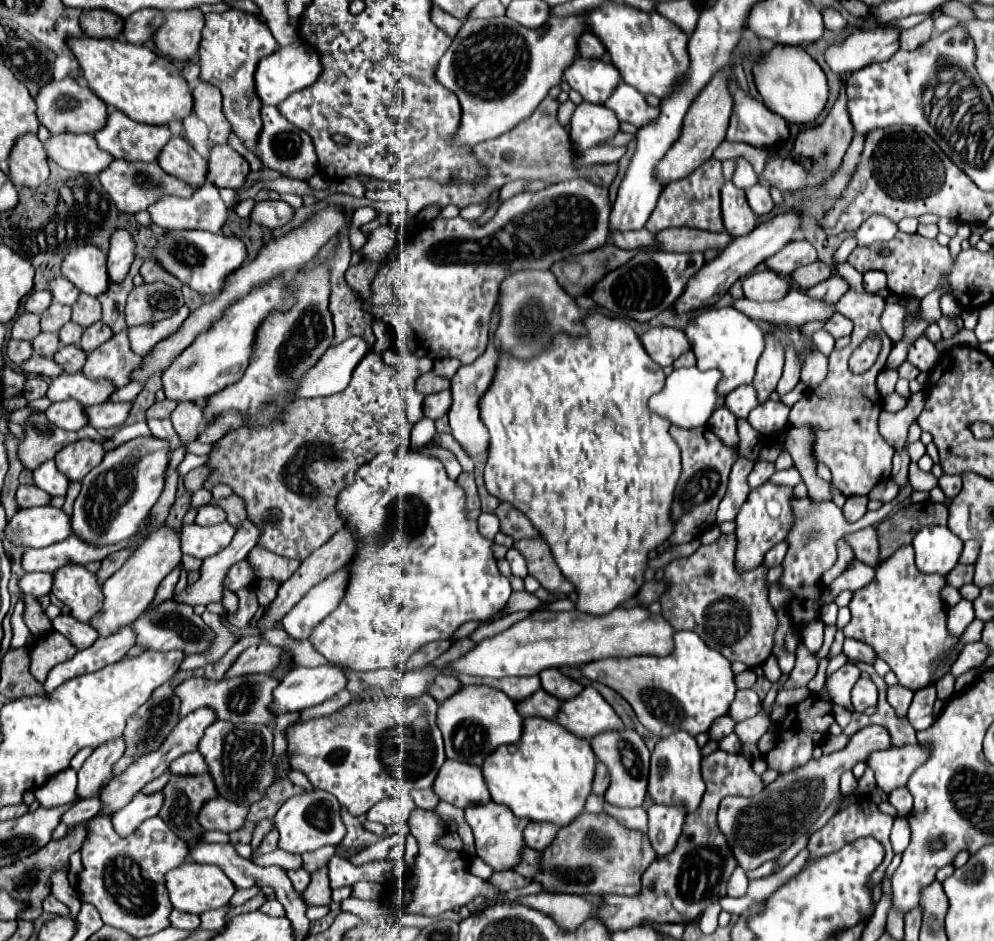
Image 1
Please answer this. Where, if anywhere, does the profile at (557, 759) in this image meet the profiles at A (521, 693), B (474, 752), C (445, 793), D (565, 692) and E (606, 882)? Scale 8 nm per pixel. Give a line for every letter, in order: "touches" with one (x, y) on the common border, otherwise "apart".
A: apart
B: touches (507, 745)
C: touches (486, 783)
D: apart
E: touches (573, 821)

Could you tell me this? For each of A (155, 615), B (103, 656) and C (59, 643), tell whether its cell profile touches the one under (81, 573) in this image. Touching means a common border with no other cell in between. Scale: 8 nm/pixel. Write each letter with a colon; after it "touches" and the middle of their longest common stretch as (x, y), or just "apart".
A: apart
B: apart
C: apart

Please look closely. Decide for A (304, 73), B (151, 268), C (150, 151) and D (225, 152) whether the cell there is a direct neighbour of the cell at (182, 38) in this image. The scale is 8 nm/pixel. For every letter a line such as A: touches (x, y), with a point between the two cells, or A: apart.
A: apart
B: apart
C: apart
D: apart

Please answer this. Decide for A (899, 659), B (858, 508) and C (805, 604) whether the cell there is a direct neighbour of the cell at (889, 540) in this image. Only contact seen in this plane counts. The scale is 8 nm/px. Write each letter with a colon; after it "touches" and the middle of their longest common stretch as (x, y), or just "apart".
A: touches (895, 551)
B: apart
C: touches (883, 520)

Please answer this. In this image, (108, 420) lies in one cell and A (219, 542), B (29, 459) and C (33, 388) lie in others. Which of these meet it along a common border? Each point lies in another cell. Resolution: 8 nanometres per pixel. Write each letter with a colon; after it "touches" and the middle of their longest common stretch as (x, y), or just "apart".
A: apart
B: touches (94, 427)
C: apart

